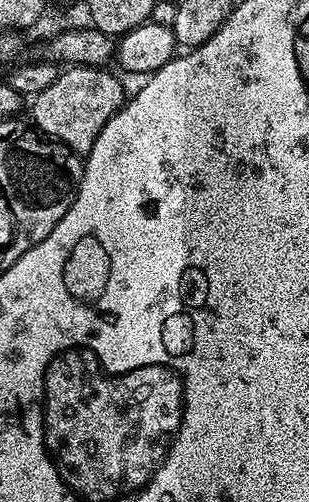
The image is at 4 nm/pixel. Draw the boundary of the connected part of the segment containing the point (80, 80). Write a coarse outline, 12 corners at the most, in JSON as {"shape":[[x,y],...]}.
{"shape":[[103,66],[64,67],[30,101],[44,136],[90,152],[125,103]]}

